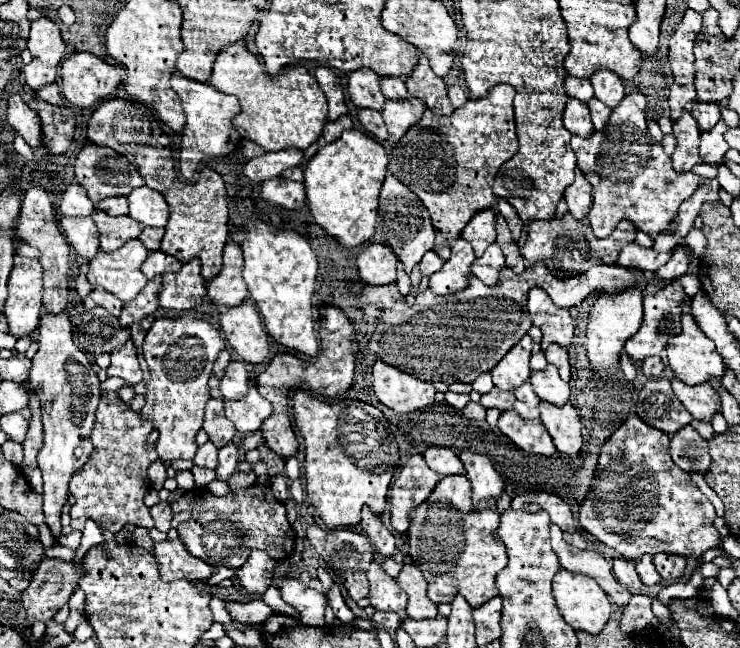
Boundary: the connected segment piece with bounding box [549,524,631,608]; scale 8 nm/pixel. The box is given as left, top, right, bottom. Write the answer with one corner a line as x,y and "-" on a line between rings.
551,524
549,536
551,536
551,546
563,568
567,568
569,572
579,572
579,574
591,576
597,584
601,584
601,588
611,596
611,602
615,602
619,608
623,608
627,604
631,592
615,580
615,576
611,572
611,562
605,556
601,556
599,552
577,550
575,546
567,544
563,540
561,528
557,524

